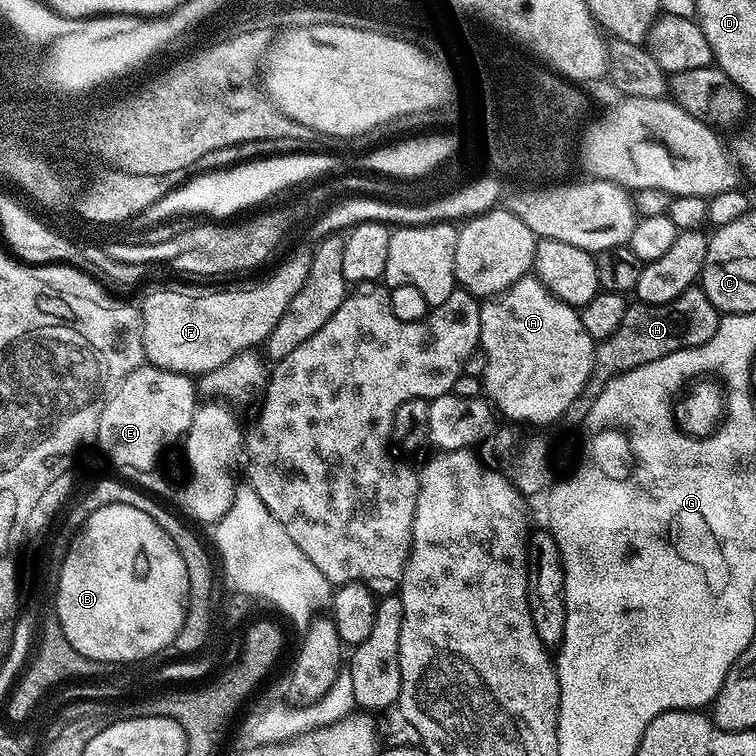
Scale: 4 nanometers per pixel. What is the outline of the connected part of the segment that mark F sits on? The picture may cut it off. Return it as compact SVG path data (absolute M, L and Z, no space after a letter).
M292 256L269 280L264 280L261 284L256 284L253 288L220 288L217 292L179 292L176 288L160 288L157 292L152 292L145 298L142 303L142 315L144 318L144 355L147 363L153 364L156 368L165 368L171 372L183 372L185 376L199 378L205 372L214 370L218 366L222 366L222 362L230 362L230 358L234 358L234 354L246 352L255 349L255 344L263 345L267 341L268 336L274 330L274 326L282 318L282 314L286 310L286 306L294 298L294 294L298 294L298 290L302 290L302 282L306 282L306 274L308 273L309 257Z

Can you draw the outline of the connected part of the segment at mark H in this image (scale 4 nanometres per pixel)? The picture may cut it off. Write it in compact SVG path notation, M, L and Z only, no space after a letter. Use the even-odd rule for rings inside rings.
M699 286L688 288L669 304L629 303L626 318L622 318L622 326L618 326L610 338L596 345L596 367L592 369L592 380L607 382L621 372L646 366L646 362L654 362L666 354L702 346L714 338L720 317L721 313L716 311L710 298L706 298L704 289Z

